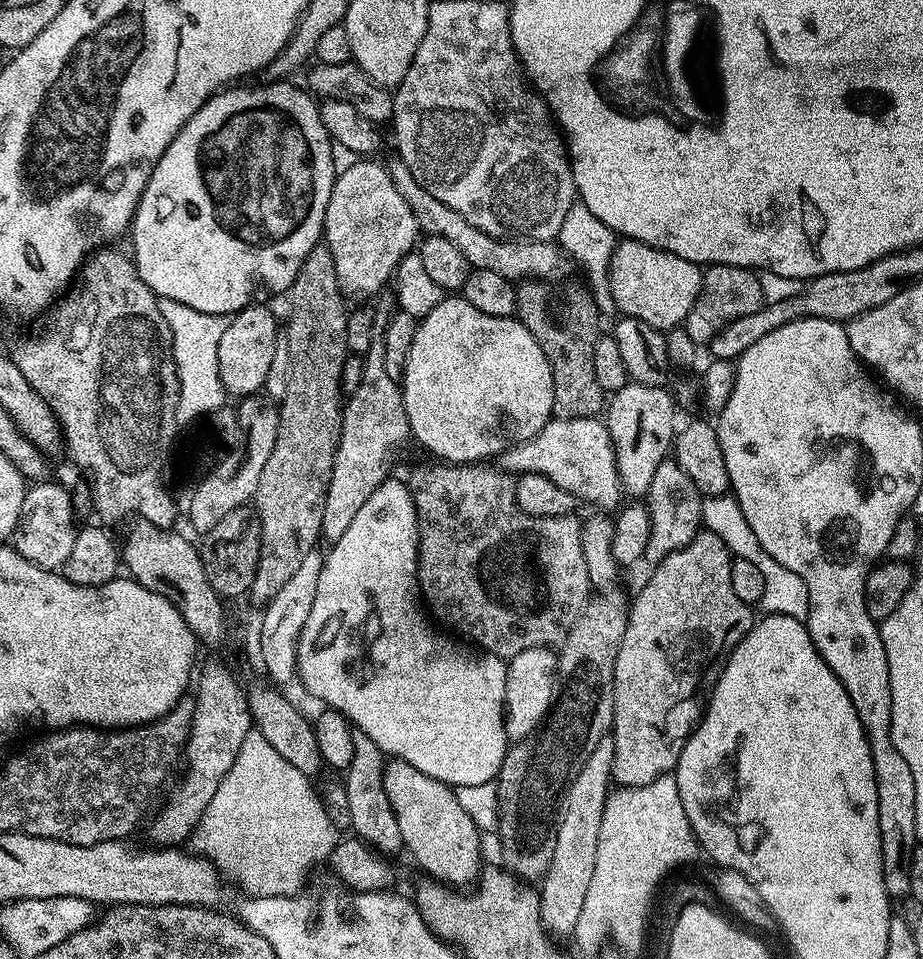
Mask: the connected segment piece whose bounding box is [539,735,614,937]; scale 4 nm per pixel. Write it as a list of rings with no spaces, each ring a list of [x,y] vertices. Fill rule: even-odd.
[[[607,735],[602,738],[602,742],[598,742],[590,758],[586,758],[586,766],[578,770],[578,774],[564,792],[564,799],[560,801],[554,858],[539,889],[540,916],[544,919],[544,927],[553,937],[571,937],[576,931],[578,914],[582,914],[582,902],[586,902],[586,890],[590,890],[590,878],[594,878],[598,830],[602,830],[602,814],[614,788],[613,770],[614,742],[611,735]]]

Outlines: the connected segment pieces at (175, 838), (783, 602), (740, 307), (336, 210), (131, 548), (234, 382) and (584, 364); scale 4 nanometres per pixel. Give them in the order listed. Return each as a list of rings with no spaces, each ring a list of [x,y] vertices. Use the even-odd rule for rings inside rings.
[[[208,664],[204,669],[199,669],[198,680],[200,676],[200,685],[196,688],[194,699],[196,709],[194,718],[188,734],[188,742],[182,749],[183,763],[188,763],[188,769],[184,772],[184,777],[180,780],[180,785],[168,796],[168,801],[160,808],[160,813],[149,819],[148,836],[153,845],[156,846],[180,846],[191,837],[200,824],[202,814],[206,814],[206,806],[210,806],[210,798],[214,798],[222,778],[234,766],[234,758],[238,758],[238,750],[242,750],[242,742],[246,742],[246,734],[253,731],[252,711],[248,708],[248,692],[243,688],[226,669],[220,664]]]
[[[725,494],[723,496],[710,496],[701,503],[700,514],[702,524],[707,531],[718,534],[722,542],[732,553],[733,557],[746,558],[746,562],[754,562],[758,570],[762,570],[764,579],[764,593],[760,599],[758,608],[761,613],[777,616],[786,614],[800,620],[800,582],[798,574],[794,570],[786,570],[782,562],[774,562],[766,550],[762,550],[762,542],[754,538],[754,530],[750,530],[750,522],[746,522],[746,514],[742,514],[742,506],[738,503],[735,496]]]
[[[709,264],[703,269],[704,281],[700,287],[694,306],[690,306],[690,314],[683,322],[683,328],[694,338],[697,346],[711,342],[730,322],[742,318],[746,314],[754,314],[765,304],[759,275],[751,268],[739,268],[729,264]]]
[[[357,159],[350,170],[339,173],[332,183],[332,197],[326,206],[322,240],[334,258],[334,270],[340,283],[340,290],[345,297],[372,296],[384,283],[393,277],[400,259],[413,251],[418,244],[416,219],[398,186],[394,186],[392,176],[382,163],[375,164],[375,159]]]
[[[143,522],[135,524],[124,544],[122,540],[122,564],[126,572],[128,568],[127,575],[146,586],[146,590],[154,590],[172,601],[201,645],[218,643],[224,636],[224,608],[220,605],[222,598],[206,578],[199,547],[179,536],[176,530],[155,528]]]
[[[253,302],[235,313],[222,333],[222,342],[218,342],[218,374],[229,397],[243,398],[259,393],[266,382],[270,362],[274,362],[278,339],[276,316],[260,303]]]
[[[537,279],[525,284],[528,284],[525,288],[520,286],[516,289],[516,316],[526,326],[526,330],[534,334],[538,346],[542,346],[542,354],[546,354],[548,359],[552,371],[553,417],[557,420],[599,417],[606,404],[606,393],[602,386],[598,386],[598,377],[594,375],[594,346],[602,335],[599,306],[592,301],[590,293],[580,288],[560,288],[564,286]]]

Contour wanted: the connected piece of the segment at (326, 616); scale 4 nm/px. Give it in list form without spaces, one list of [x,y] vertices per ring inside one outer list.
[[[388,478],[384,483],[377,486],[377,489],[370,494],[366,499],[365,504],[355,514],[353,522],[347,527],[346,532],[342,538],[333,543],[324,556],[324,565],[322,566],[322,574],[318,578],[318,594],[314,594],[314,606],[310,606],[310,614],[306,614],[306,624],[302,626],[302,634],[298,638],[298,646],[296,647],[296,666],[298,669],[299,683],[304,683],[304,688],[312,696],[317,696],[318,699],[324,703],[333,712],[340,712],[347,720],[350,721],[353,728],[360,728],[366,734],[370,734],[370,738],[374,738],[374,742],[379,746],[389,757],[405,760],[410,762],[410,766],[414,766],[416,770],[422,770],[424,774],[430,774],[430,778],[440,780],[442,783],[449,786],[478,786],[479,784],[493,783],[500,775],[500,767],[504,761],[504,756],[508,753],[510,741],[506,730],[504,729],[504,695],[506,694],[506,674],[508,673],[507,663],[501,657],[491,654],[481,655],[481,660],[472,652],[463,652],[458,645],[452,644],[452,640],[448,636],[443,636],[440,632],[435,632],[432,629],[433,621],[426,615],[425,609],[422,607],[422,597],[420,594],[420,586],[416,578],[416,565],[418,563],[418,533],[416,530],[416,511],[414,510],[414,502],[412,495],[408,492],[407,483],[403,479],[394,480]]]

